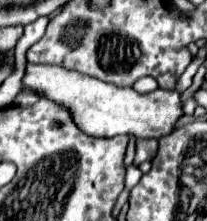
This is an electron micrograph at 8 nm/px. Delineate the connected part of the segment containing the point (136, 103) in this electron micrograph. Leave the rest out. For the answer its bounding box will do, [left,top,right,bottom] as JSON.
[22,65,184,139]

